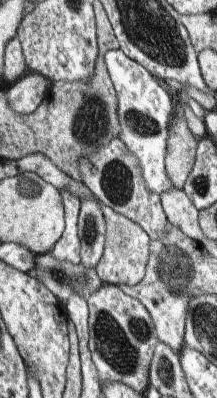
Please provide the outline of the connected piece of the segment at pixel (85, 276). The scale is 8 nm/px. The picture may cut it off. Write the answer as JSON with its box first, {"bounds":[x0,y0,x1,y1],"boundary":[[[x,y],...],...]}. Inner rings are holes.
{"bounds":[33,253,103,306],"boundary":[[[53,253],[37,254],[33,263],[37,281],[55,295],[55,299],[64,306],[69,297],[91,297],[103,284],[96,268],[85,267],[83,263],[55,259]]]}

